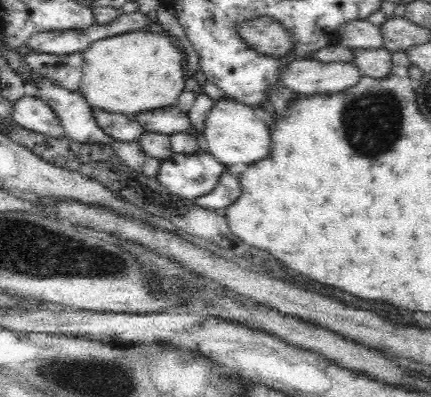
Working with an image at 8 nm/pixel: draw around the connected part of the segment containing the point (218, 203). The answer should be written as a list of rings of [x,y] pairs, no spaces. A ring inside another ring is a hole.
[[[223,172],[219,178],[219,184],[209,194],[195,198],[195,204],[205,206],[205,208],[213,208],[217,212],[225,212],[239,196],[241,196],[239,178],[233,178],[231,174]]]

